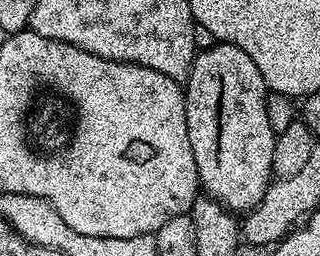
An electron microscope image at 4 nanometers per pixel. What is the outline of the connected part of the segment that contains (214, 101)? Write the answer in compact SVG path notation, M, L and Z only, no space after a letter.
M219 42L211 46L213 48L205 52L204 49L197 51L188 79L183 85L190 150L194 150L194 166L198 170L200 188L229 211L242 214L256 208L274 180L272 167L278 133L270 126L270 118L266 118L270 89L264 84L262 74L258 74L258 66L254 66L246 50Z

